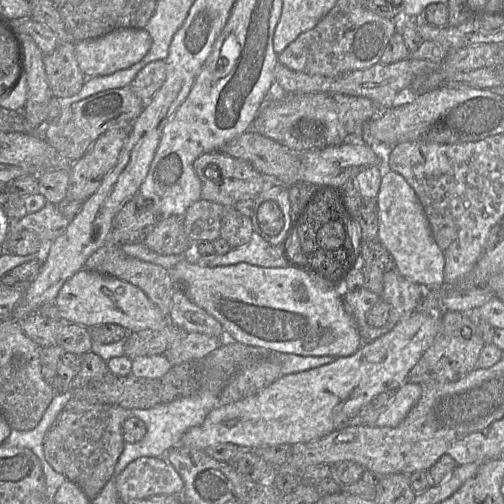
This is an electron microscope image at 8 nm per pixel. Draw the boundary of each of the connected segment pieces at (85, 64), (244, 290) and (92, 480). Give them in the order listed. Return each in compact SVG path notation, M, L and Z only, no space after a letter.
M116 29L95 39L87 39L74 44L74 52L79 68L86 78L106 76L136 64L148 53L152 39L145 29Z
M180 260L169 275L188 298L213 316L231 341L301 356L353 355L363 345L356 322L346 310L342 289L325 285L314 273L290 265L266 268L249 263L205 267Z
M71 398L47 432L43 451L48 464L75 483L91 501L113 477L123 451L123 422L133 416L130 410L115 405L89 403Z

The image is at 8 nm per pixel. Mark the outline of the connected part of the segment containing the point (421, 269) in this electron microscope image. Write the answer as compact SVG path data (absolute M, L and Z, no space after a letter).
M395 171L382 177L375 199L378 211L377 239L393 258L396 269L408 280L423 287L440 287L445 283L445 259L436 243L425 210L414 189Z

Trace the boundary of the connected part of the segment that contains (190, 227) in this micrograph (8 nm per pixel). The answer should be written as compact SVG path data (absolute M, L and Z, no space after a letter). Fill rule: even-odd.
M200 199L188 207L183 216L184 232L192 244L213 242L220 237L224 206Z

